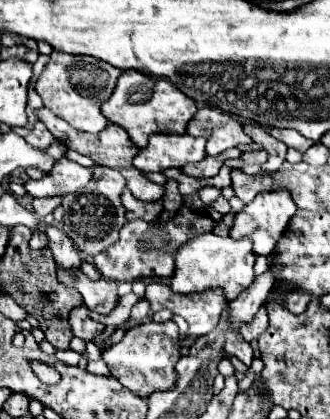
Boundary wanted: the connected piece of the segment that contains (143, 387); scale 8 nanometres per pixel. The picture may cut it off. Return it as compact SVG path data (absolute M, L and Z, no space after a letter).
M174 321L166 323L146 323L124 335L124 339L112 345L102 353L104 363L108 365L112 377L116 377L126 389L134 391L134 395L148 399L154 391L170 391L176 387L178 373L176 363L180 359L180 337L178 325Z

